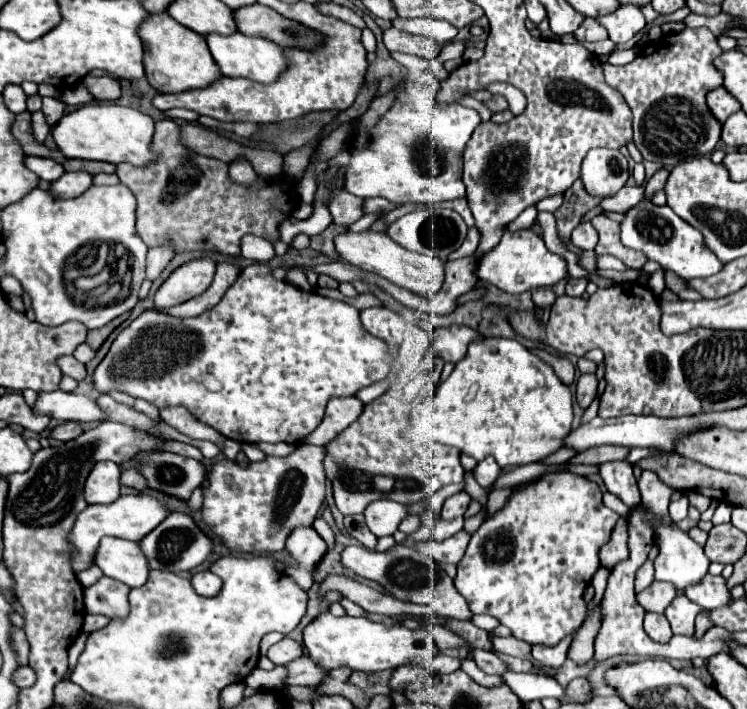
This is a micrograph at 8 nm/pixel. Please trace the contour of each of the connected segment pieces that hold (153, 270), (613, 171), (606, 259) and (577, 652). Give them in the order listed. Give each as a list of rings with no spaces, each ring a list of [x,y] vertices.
[[[168,246],[150,248],[148,250],[148,258],[146,258],[146,278],[154,282],[162,274],[162,270],[168,266],[172,256],[174,256],[172,248],[168,248]]]
[[[594,148],[582,162],[582,182],[590,196],[610,198],[626,184],[628,178],[628,160],[620,150]]]
[[[596,256],[596,262],[598,262],[598,268],[604,270],[604,268],[612,268],[612,270],[626,270],[626,266],[614,258],[614,256]]]
[[[596,606],[590,616],[584,620],[584,624],[580,626],[580,630],[576,632],[570,648],[568,648],[568,656],[576,662],[588,662],[594,656],[594,636],[598,634],[600,628],[600,608]]]

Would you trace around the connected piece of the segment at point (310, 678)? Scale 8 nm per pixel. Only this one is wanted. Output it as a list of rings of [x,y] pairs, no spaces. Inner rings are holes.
[[[300,656],[298,660],[288,662],[286,666],[286,686],[316,686],[320,684],[328,672],[316,666],[308,656]]]

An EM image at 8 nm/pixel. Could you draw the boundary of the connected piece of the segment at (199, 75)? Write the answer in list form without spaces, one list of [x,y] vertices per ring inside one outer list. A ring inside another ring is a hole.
[[[166,12],[150,14],[150,18],[140,24],[138,34],[144,44],[144,68],[148,74],[148,82],[158,92],[176,94],[184,90],[204,88],[222,76],[216,62],[210,58],[210,50],[204,38],[190,28],[178,24]]]

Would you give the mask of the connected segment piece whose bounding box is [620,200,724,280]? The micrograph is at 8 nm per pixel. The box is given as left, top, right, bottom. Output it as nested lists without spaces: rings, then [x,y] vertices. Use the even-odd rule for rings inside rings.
[[[642,200],[640,206],[626,212],[626,218],[620,224],[620,228],[622,228],[624,246],[642,250],[650,260],[656,260],[664,270],[672,270],[684,280],[708,278],[712,274],[718,274],[724,268],[724,264],[716,258],[716,254],[712,254],[712,250],[704,246],[702,232],[692,228],[680,216],[676,216],[670,206],[656,206],[648,200]],[[648,224],[650,224],[650,238],[642,234]]]

